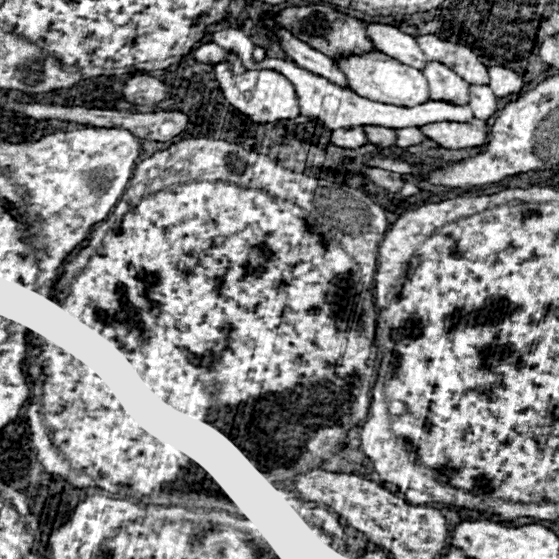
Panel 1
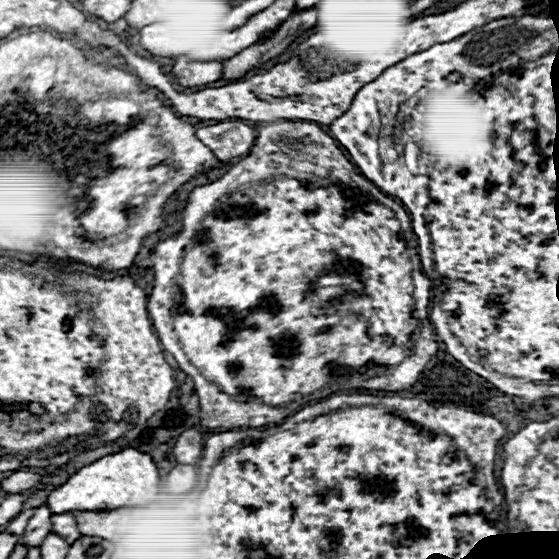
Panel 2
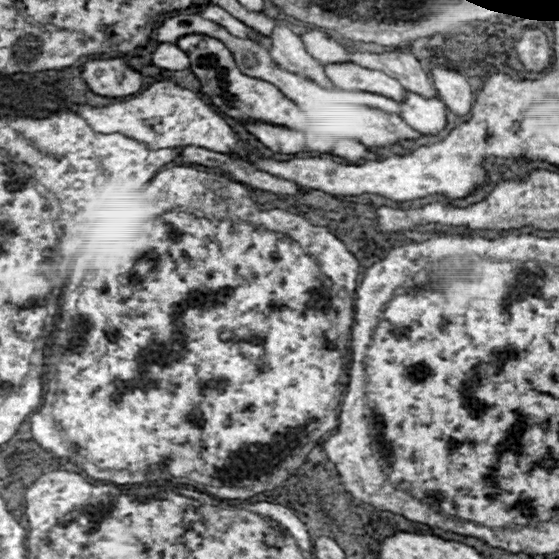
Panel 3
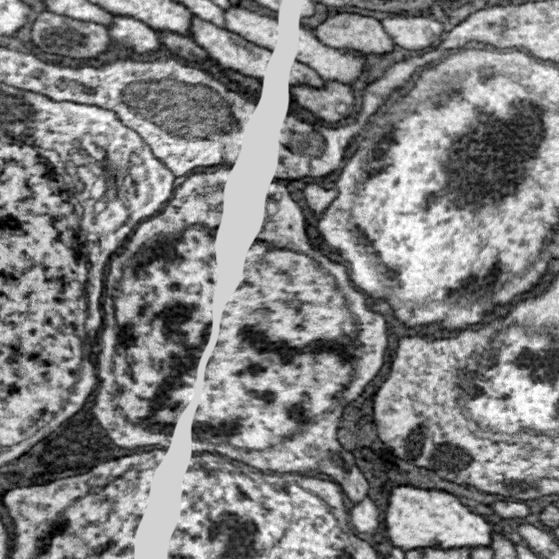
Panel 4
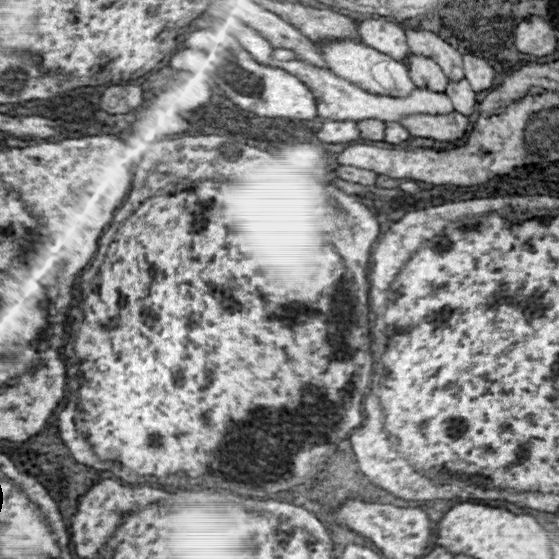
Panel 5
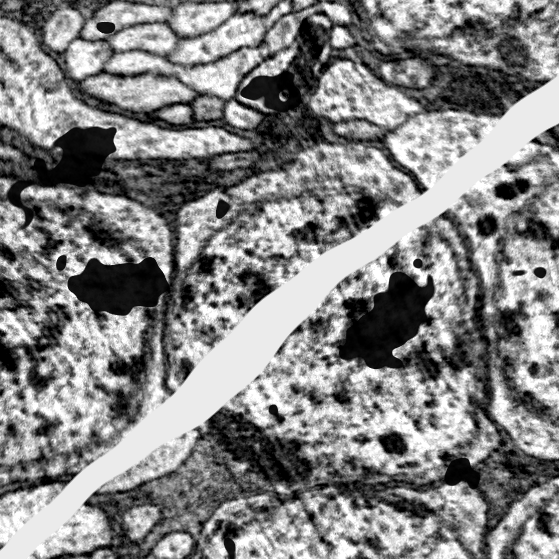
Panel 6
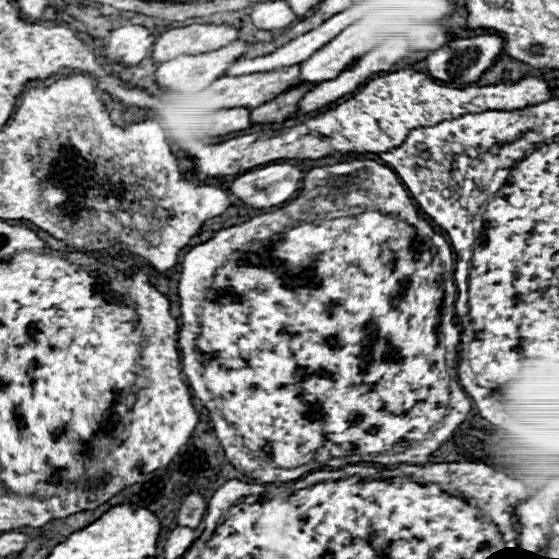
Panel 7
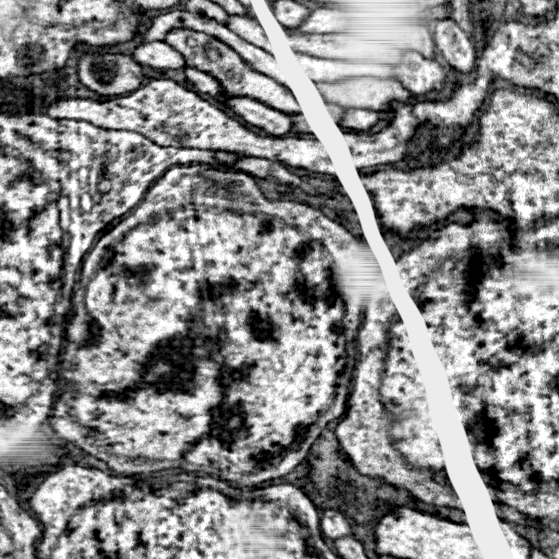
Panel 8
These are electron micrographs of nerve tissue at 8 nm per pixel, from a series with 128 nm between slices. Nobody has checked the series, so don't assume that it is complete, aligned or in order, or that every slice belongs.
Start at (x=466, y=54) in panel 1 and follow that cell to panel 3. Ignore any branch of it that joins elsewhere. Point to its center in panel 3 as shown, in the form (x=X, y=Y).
(x=403, y=67)

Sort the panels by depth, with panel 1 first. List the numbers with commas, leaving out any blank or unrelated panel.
1, 5, 6, 3, 8, 7, 2, 4

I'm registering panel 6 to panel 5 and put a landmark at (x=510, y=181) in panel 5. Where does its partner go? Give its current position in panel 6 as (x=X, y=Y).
(x=22, y=158)

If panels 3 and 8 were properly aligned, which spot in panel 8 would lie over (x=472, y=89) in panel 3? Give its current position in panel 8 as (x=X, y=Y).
(x=485, y=56)

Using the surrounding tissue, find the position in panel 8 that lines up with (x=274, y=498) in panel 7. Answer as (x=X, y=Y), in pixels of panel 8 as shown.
(x=250, y=498)

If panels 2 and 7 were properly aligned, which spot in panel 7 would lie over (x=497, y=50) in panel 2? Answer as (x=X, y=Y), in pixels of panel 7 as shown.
(x=547, y=118)

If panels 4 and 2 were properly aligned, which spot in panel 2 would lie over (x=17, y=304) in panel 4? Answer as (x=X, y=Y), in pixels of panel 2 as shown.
(x=489, y=261)

